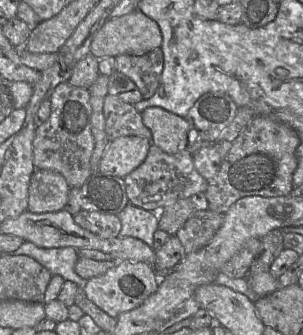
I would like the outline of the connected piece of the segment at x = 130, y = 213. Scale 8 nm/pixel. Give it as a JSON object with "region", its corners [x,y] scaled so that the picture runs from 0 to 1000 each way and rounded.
{"region":[[[426,606],[386,645],[403,672],[396,707],[452,710],[502,740],[505,704],[521,684],[518,633],[485,630]]]}

